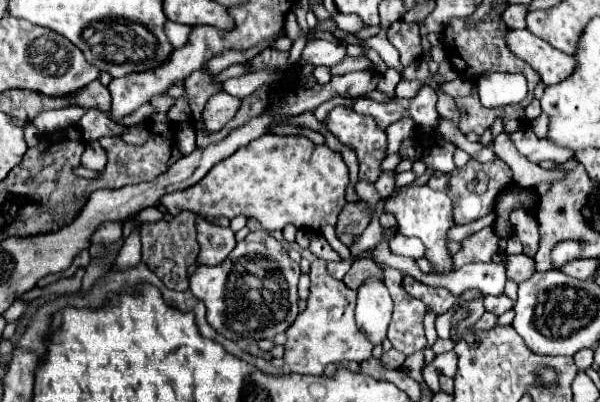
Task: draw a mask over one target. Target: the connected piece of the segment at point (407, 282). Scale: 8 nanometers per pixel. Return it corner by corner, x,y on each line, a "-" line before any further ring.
404,275
404,279
402,279
402,287
406,289
408,295
420,299
426,305
426,309
432,311
434,315
446,313
454,305
454,301
456,301
448,289
424,285
422,281
418,281
414,277
408,277
408,275

